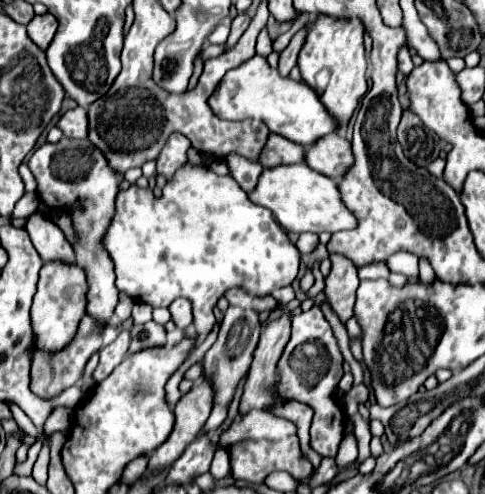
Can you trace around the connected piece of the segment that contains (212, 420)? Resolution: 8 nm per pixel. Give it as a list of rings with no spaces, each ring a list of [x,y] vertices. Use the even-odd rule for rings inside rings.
[[[213,407],[209,419],[205,421],[205,425],[201,429],[201,433],[213,433],[225,421],[225,417],[227,417],[227,407]]]

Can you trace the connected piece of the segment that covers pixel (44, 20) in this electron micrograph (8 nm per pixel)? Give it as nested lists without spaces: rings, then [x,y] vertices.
[[[45,13],[45,15],[35,15],[31,19],[31,23],[27,25],[27,33],[31,37],[31,41],[41,47],[41,49],[47,49],[49,43],[53,41],[55,33],[57,33],[57,19],[51,15],[51,13]]]

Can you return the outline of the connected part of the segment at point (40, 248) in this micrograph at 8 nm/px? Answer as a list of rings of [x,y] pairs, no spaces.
[[[33,213],[27,219],[25,229],[43,263],[49,263],[49,261],[61,261],[69,265],[75,263],[75,251],[71,243],[53,221],[45,219],[41,213]]]

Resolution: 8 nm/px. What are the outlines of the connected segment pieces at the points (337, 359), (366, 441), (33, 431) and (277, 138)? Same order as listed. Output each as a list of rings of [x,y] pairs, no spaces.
[[[317,305],[291,319],[291,339],[285,347],[279,367],[281,383],[277,387],[277,395],[285,395],[285,399],[291,401],[307,403],[315,409],[315,417],[311,423],[311,447],[323,457],[335,457],[345,429],[345,413],[333,399],[333,391],[343,377],[343,355],[337,347],[329,323],[325,321]]]
[[[356,413],[351,419],[353,422],[354,434],[358,441],[358,460],[364,461],[371,456],[369,447],[372,438],[370,425],[359,413]]]
[[[8,403],[9,409],[13,414],[13,418],[18,424],[18,426],[25,431],[28,435],[32,437],[39,437],[41,431],[37,428],[29,417],[23,412],[23,410],[15,403]]]
[[[269,133],[269,139],[259,153],[259,163],[263,167],[277,167],[277,165],[289,165],[289,163],[301,163],[305,157],[305,149],[281,135]]]

